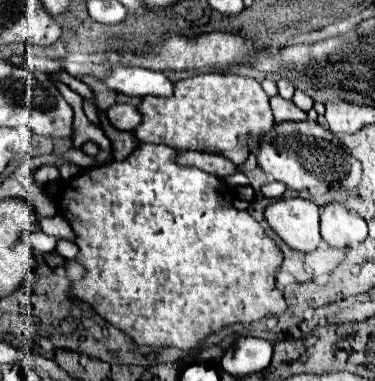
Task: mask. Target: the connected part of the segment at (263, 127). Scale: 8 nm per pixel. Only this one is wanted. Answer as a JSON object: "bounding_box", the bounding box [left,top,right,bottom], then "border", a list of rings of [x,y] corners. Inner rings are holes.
{"bounding_box":[132,73,274,165],"border":[[[208,73],[208,75],[196,75],[188,77],[176,83],[174,95],[170,99],[162,97],[144,97],[138,105],[138,111],[142,115],[140,125],[132,131],[134,137],[140,143],[162,143],[174,149],[192,149],[192,151],[210,151],[224,155],[234,165],[240,165],[246,161],[250,151],[258,147],[260,135],[270,131],[274,127],[274,117],[270,109],[270,99],[260,87],[256,79],[240,77],[240,75],[224,75],[224,73]]]}

